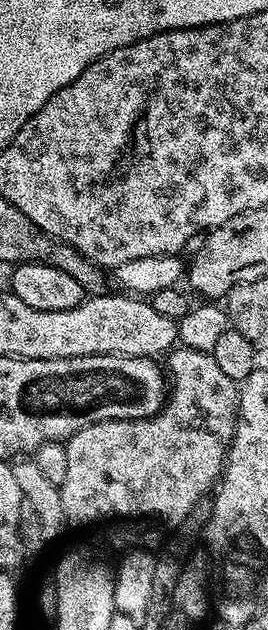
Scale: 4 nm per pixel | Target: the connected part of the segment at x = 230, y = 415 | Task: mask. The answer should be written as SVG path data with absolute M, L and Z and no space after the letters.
M177 345L167 352L167 359L166 367L171 372L170 398L157 415L152 415L148 419L111 419L101 423L91 423L86 429L74 433L71 439L67 440L66 481L62 481L59 488L64 518L69 524L73 523L76 527L93 527L96 531L105 531L106 534L113 535L120 543L136 543L132 545L156 543L160 538L163 540L165 536L175 531L180 523L186 521L188 515L208 495L206 494L207 491L210 490L209 492L211 492L217 486L228 457L228 448L232 446L232 434L236 432L236 420L238 418L237 380L226 377L226 373L222 373L222 369L218 366L218 361L214 361L212 354L206 351Z

